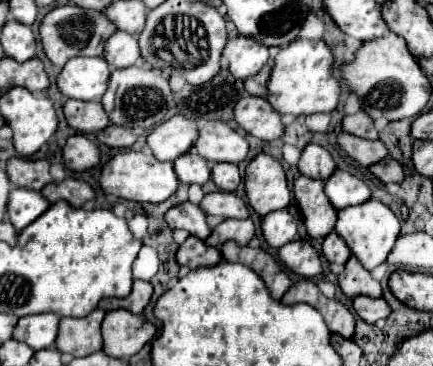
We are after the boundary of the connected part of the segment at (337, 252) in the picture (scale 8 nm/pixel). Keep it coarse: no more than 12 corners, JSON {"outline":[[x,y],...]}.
{"outline":[[331,232],[323,254],[329,262],[345,264],[351,256],[345,240]]}

